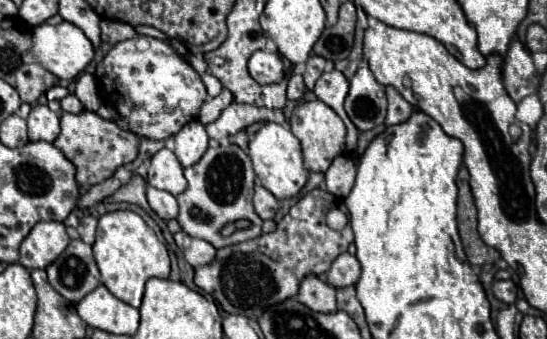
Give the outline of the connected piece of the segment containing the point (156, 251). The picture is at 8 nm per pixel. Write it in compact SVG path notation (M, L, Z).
M113 211L99 219L93 255L101 271L101 283L123 303L139 307L147 279L167 279L171 265L167 247L157 239L155 231L133 211Z

